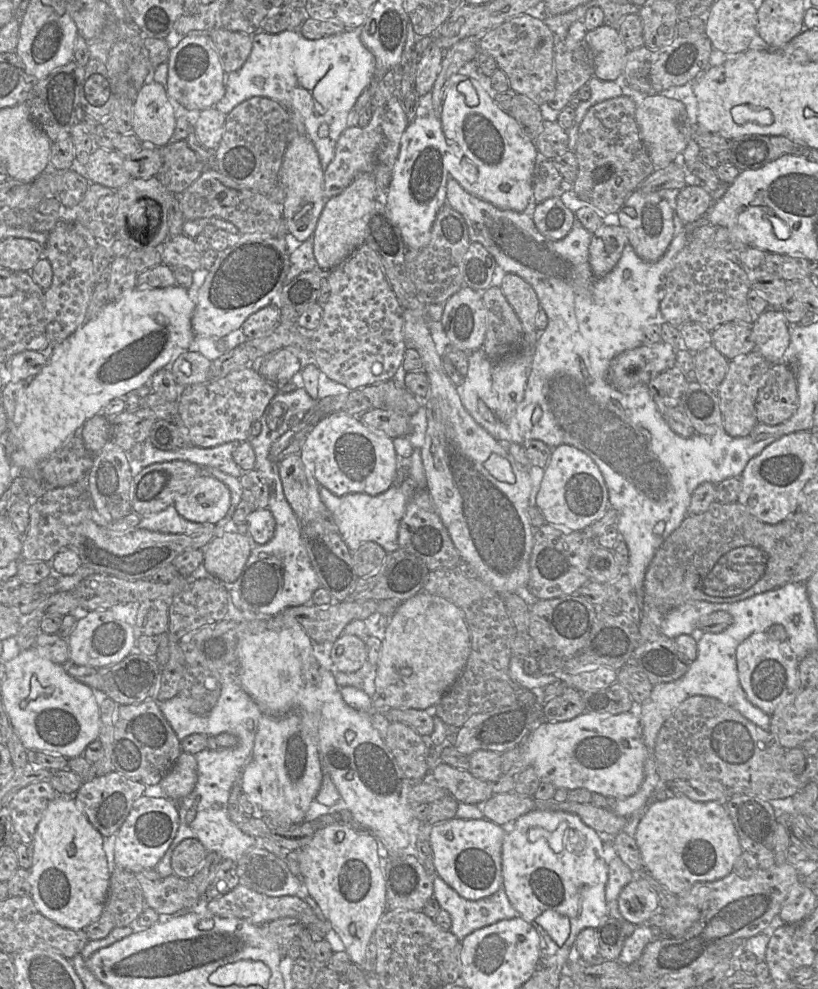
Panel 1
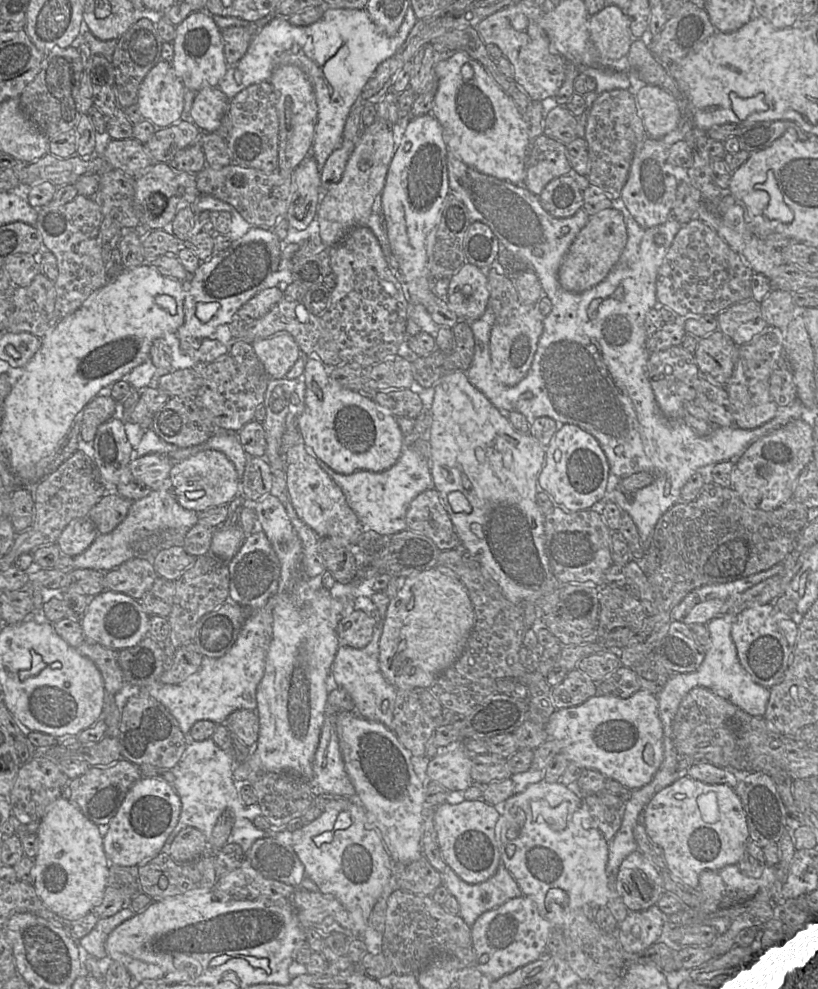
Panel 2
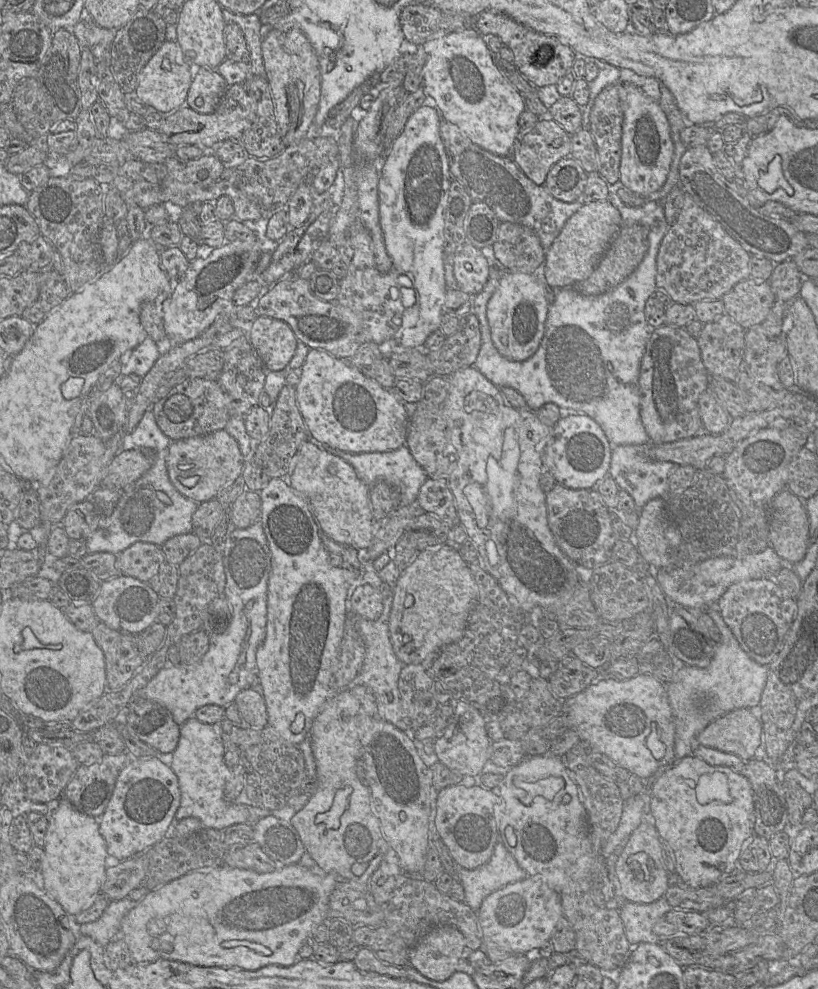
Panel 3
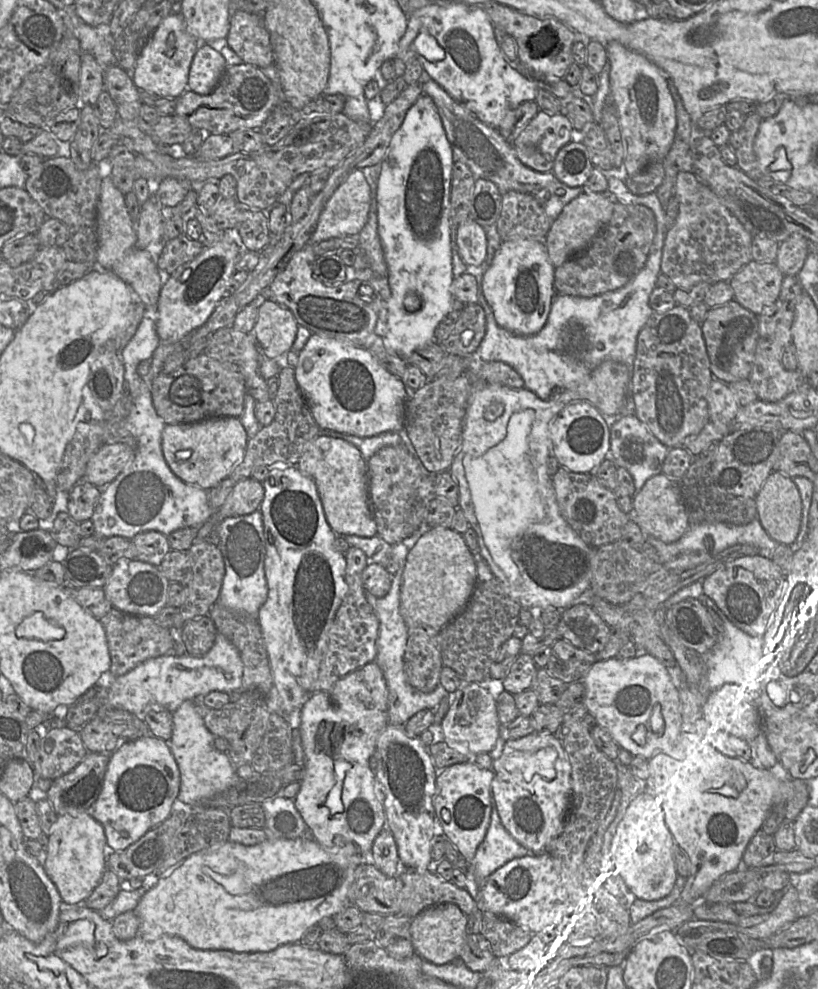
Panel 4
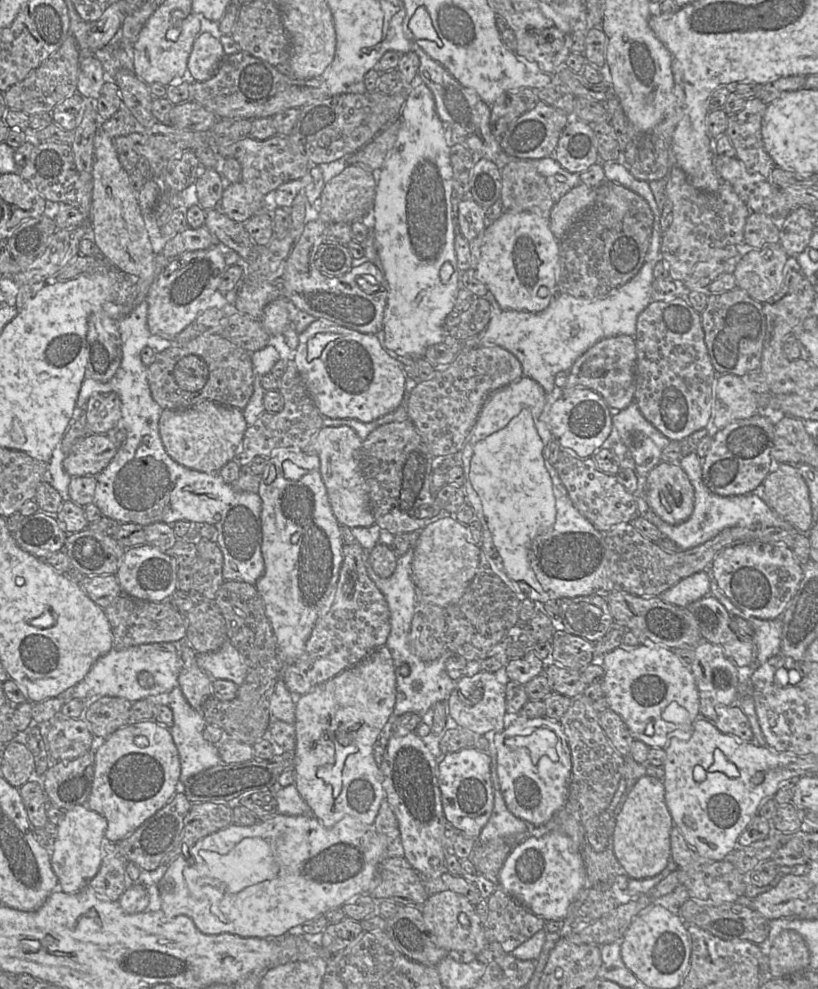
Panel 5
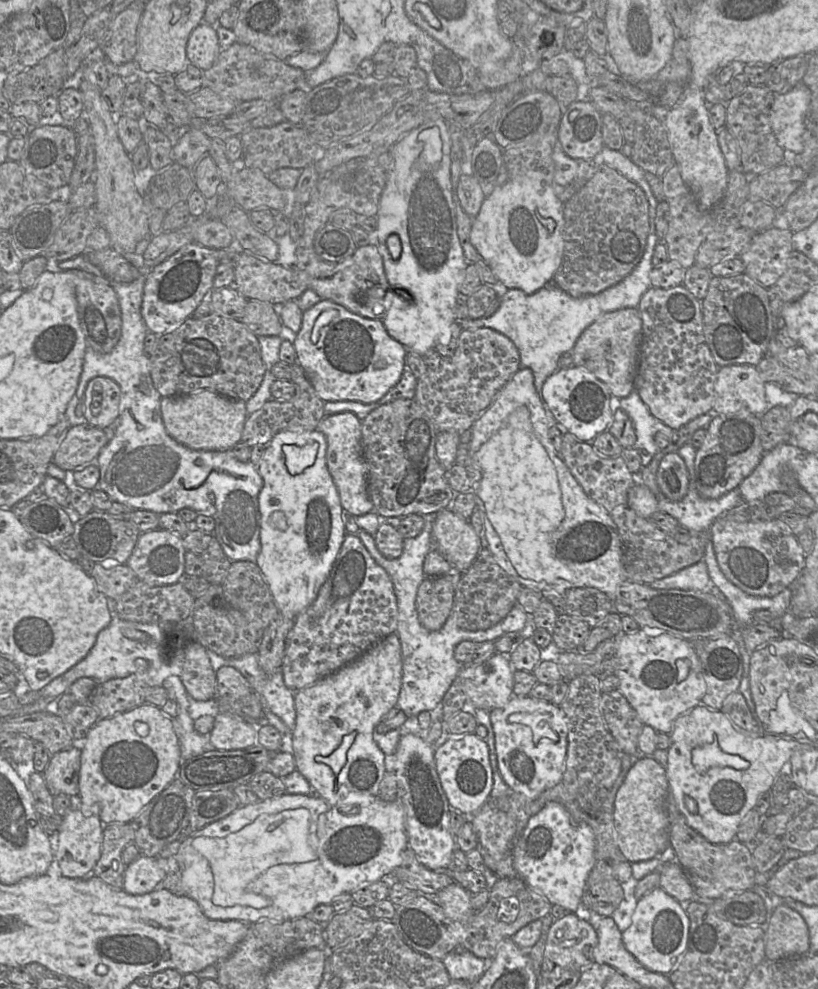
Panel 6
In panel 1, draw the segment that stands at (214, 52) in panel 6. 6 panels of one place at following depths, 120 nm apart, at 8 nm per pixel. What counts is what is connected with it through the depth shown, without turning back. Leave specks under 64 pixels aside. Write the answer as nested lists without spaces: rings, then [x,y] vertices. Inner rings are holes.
[[[212,107],[199,112],[194,125],[196,136],[203,147],[216,151],[225,130],[227,115]]]

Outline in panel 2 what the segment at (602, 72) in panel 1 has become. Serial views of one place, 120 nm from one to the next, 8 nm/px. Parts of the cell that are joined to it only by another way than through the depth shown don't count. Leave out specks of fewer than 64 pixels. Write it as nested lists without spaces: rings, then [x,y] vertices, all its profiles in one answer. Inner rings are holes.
[[[605,5],[598,13],[588,16],[588,31],[604,67],[627,57],[633,36],[627,15],[615,5]]]

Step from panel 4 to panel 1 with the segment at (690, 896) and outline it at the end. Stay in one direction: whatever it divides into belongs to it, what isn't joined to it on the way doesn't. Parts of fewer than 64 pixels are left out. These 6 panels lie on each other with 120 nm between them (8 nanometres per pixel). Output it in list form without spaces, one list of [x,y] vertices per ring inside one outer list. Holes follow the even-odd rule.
[[[671,795],[648,805],[635,832],[642,867],[669,892],[680,896],[698,882],[715,881],[733,871],[743,852],[726,805]]]

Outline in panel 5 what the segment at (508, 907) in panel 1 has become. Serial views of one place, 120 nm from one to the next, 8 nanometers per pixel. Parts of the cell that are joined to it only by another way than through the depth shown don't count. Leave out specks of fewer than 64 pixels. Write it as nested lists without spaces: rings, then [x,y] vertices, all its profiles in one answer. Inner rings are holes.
[[[487,732],[484,736],[489,741],[488,754],[491,758],[491,782],[493,786],[494,801],[491,816],[482,829],[477,842],[487,843],[497,838],[530,836],[530,825],[514,816],[508,810],[502,796],[497,775],[497,757],[494,742],[494,732]]]

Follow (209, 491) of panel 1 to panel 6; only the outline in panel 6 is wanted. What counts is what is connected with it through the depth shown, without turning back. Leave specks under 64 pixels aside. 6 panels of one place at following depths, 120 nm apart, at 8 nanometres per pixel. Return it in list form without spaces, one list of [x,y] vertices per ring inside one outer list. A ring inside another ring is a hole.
[[[211,390],[161,398],[161,415],[167,433],[177,442],[196,450],[231,450],[241,442],[247,419],[246,403]]]

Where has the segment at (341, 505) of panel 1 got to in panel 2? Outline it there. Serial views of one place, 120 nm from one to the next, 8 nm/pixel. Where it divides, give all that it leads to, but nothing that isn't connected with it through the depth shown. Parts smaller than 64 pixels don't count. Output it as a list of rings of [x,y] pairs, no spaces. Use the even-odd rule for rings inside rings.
[[[405,439],[400,458],[385,471],[361,470],[344,475],[332,471],[322,461],[320,465],[342,489],[349,506],[357,515],[364,530],[375,531],[383,537],[390,537],[407,528],[406,513],[410,503],[420,493],[433,487],[429,460],[414,448],[414,444],[406,447]]]

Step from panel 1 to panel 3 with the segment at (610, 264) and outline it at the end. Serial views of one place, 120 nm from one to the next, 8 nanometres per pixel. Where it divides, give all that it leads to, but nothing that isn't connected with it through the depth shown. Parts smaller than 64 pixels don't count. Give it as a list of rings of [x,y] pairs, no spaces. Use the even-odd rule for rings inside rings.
[[[609,200],[585,203],[565,223],[545,253],[544,270],[548,287],[573,288],[587,279],[607,251],[622,226],[618,209]]]

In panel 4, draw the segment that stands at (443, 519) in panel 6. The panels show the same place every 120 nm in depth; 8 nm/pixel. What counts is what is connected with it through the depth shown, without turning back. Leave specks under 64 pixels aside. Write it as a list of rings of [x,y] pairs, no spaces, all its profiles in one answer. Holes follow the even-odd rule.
[[[431,527],[409,549],[402,574],[400,613],[410,630],[428,627],[440,631],[466,606],[477,582],[475,561],[463,534],[452,528]]]

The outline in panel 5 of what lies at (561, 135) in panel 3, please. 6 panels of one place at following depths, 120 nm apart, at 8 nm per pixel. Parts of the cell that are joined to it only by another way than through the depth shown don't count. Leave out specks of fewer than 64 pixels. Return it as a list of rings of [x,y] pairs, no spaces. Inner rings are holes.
[[[538,101],[533,109],[523,113],[509,124],[500,139],[500,145],[509,156],[520,159],[538,160],[553,156],[562,131],[570,119],[563,111]]]

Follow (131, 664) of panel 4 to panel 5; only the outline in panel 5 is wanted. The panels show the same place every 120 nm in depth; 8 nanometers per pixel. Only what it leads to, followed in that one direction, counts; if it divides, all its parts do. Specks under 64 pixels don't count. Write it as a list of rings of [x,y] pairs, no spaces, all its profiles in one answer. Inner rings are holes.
[[[121,594],[104,610],[113,633],[113,648],[124,649],[152,643],[177,643],[186,638],[186,615],[169,600],[151,602]]]

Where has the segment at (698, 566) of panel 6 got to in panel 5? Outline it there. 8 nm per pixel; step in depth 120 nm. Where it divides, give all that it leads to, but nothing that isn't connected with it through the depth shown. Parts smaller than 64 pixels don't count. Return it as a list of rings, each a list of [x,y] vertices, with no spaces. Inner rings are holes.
[[[706,570],[681,579],[674,586],[662,593],[661,598],[667,603],[686,607],[688,604],[710,593],[710,579]]]

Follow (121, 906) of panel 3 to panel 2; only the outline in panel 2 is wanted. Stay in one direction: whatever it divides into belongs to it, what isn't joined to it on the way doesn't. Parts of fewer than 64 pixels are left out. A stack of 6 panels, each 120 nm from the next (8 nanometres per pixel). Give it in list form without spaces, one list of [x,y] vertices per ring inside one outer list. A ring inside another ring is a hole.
[[[124,907],[113,916],[100,919],[94,929],[78,942],[80,947],[96,958],[106,957],[105,943],[108,936],[136,914],[130,907]]]

